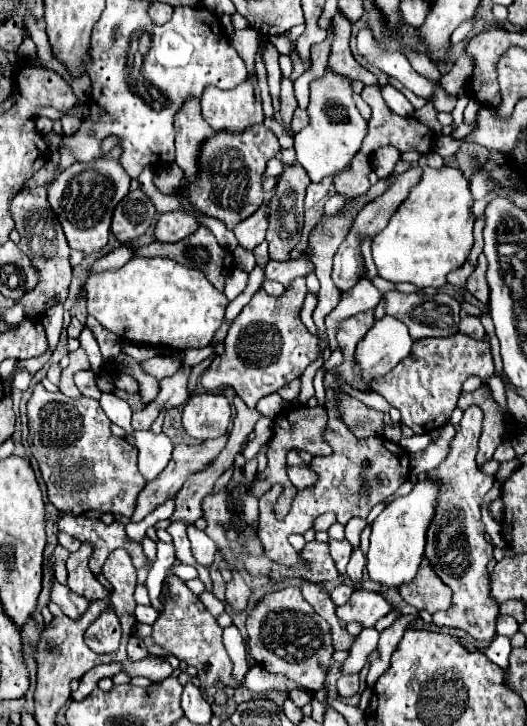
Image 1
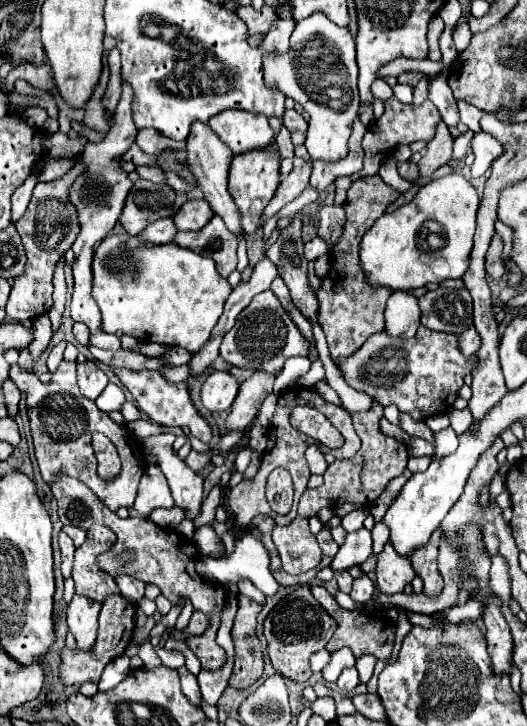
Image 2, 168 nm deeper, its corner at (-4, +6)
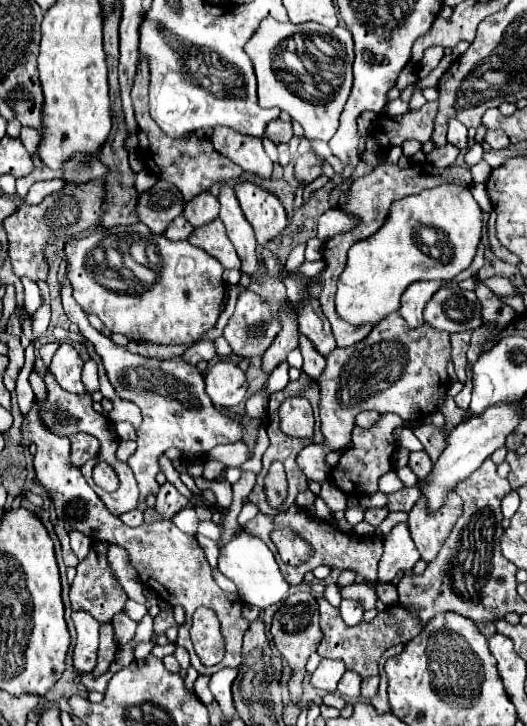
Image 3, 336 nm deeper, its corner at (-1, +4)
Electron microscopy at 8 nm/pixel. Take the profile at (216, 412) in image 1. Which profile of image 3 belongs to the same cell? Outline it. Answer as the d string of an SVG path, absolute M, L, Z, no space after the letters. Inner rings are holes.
M232 362L214 364L206 378L206 394L220 408L232 408L244 400L248 382L244 372Z

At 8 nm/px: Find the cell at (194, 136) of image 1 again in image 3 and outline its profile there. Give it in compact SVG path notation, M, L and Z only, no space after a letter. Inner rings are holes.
M222 184L218 200L220 200L220 216L218 218L226 226L226 234L238 252L238 258L242 262L242 272L252 276L258 270L254 232L250 230L250 224L246 222L242 208L238 206L234 190L228 184Z

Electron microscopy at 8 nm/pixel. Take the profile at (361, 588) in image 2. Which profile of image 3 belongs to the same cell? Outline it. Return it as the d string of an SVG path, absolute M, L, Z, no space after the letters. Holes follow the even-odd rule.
M342 600L340 604L340 614L344 618L344 622L348 626L356 626L360 620L362 620L362 614L364 614L364 608L358 604L358 602L352 602L352 600Z

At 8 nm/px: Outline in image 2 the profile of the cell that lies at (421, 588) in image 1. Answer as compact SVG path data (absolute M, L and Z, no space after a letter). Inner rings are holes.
M437 528L437 532L433 532L433 536L429 538L429 544L425 544L425 548L417 548L417 552L413 552L413 556L411 556L415 572L425 582L423 592L429 596L437 596L443 588L443 580L437 570L439 542L441 542L441 528Z

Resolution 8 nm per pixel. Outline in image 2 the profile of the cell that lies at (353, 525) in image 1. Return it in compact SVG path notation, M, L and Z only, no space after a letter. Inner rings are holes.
M361 528L361 530L347 534L343 546L339 548L337 556L333 558L333 562L329 566L331 566L331 570L341 572L341 570L347 570L351 566L363 564L371 554L373 554L371 532L367 528Z

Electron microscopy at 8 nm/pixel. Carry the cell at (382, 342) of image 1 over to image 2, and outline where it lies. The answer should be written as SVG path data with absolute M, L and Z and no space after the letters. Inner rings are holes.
M391 292L385 310L385 332L391 336L413 338L419 328L421 310L417 304L417 296L407 292Z

